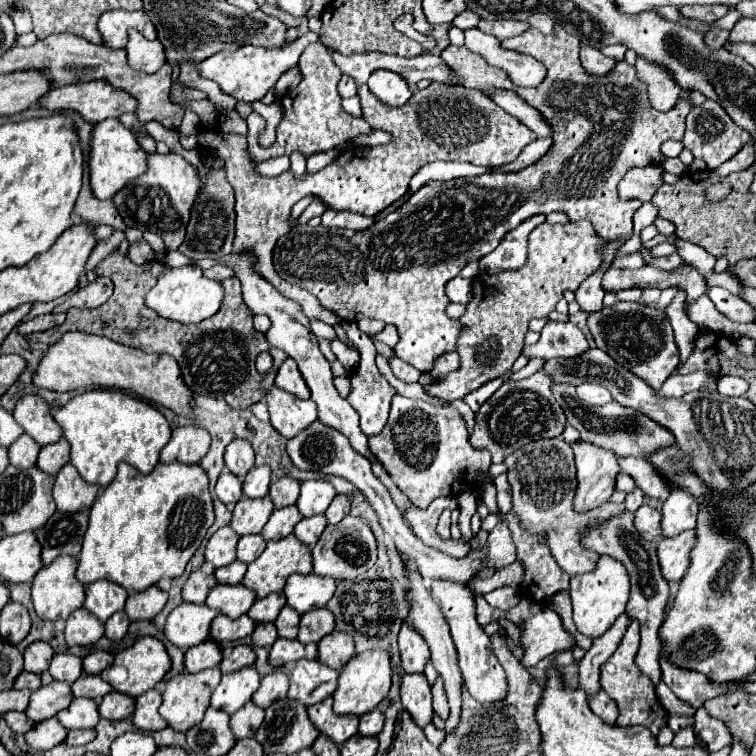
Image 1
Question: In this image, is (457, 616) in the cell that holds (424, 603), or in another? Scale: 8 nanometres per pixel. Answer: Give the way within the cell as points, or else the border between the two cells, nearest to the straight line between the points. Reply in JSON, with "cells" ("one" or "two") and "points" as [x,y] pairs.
{"cells":"two","points":[[429,588],[432,598],[439,603],[441,611],[447,618],[451,637],[458,653],[457,661],[463,674],[464,686]]}

